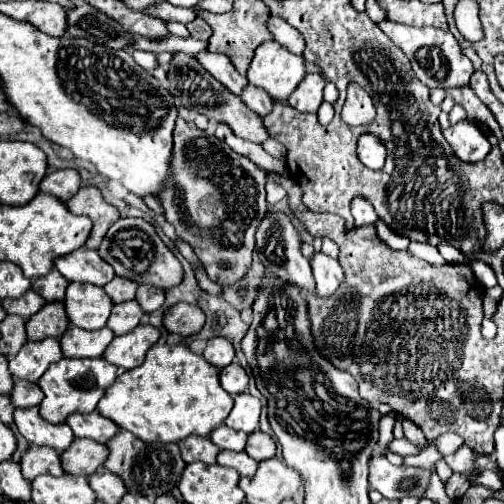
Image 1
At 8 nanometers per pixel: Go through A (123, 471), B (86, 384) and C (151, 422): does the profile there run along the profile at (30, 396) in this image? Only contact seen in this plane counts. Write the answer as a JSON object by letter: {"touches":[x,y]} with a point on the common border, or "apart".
{"A":"apart","B":{"touches":[42,392]},"C":"apart"}

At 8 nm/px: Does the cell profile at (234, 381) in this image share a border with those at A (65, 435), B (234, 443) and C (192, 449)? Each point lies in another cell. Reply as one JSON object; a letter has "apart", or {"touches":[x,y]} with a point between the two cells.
{"A":"apart","B":"apart","C":"apart"}

